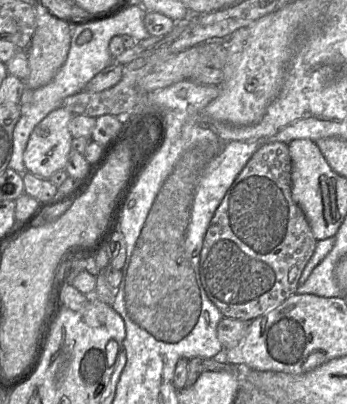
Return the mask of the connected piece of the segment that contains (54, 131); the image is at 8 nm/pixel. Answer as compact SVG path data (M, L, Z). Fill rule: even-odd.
M59 107L36 125L23 154L27 172L49 179L55 172L65 169L72 150L73 137L68 124L73 116Z

